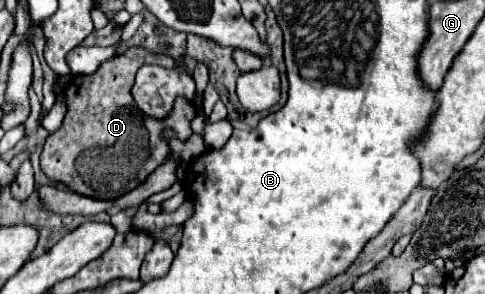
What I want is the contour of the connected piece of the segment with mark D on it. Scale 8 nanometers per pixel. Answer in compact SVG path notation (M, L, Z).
M130 47L122 55L114 55L112 59L104 61L92 75L70 75L70 79L64 87L64 101L66 101L66 107L68 107L66 117L64 117L58 133L54 133L46 139L44 151L40 155L40 167L46 173L46 177L50 177L52 181L64 183L74 193L80 193L80 195L86 195L86 197L116 199L116 197L126 195L128 191L136 189L140 183L144 183L148 179L148 175L154 173L154 169L160 167L172 155L170 147L162 139L162 131L166 127L172 127L174 131L178 131L180 141L186 141L192 135L190 121L196 115L196 109L194 109L192 101L178 99L174 109L170 111L170 115L164 117L164 119L148 117L134 103L132 93L130 93L132 83L134 83L134 75L146 63L160 65L164 68L174 67L174 59L164 55L164 53L150 53L142 47Z

